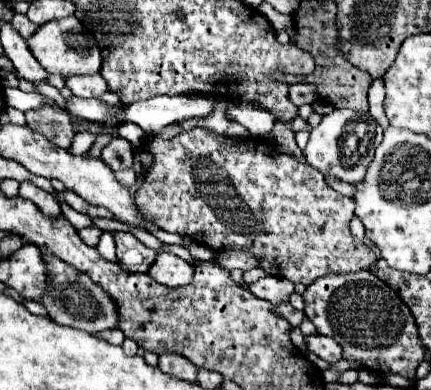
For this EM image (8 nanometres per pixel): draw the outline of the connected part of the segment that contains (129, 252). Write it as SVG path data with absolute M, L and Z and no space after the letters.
M112 231L112 235L116 241L118 263L124 265L122 269L132 273L146 273L152 265L152 259L156 259L156 251L148 249L128 231Z

